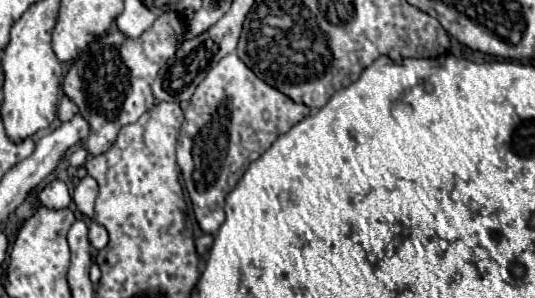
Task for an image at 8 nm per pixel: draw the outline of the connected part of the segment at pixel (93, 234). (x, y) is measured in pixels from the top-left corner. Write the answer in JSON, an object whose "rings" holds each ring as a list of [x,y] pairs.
{"rings":[[[91,221],[91,225],[89,225],[89,241],[91,241],[91,245],[93,245],[95,249],[103,249],[103,247],[107,245],[109,235],[107,235],[105,227],[101,227],[101,223]]]}

